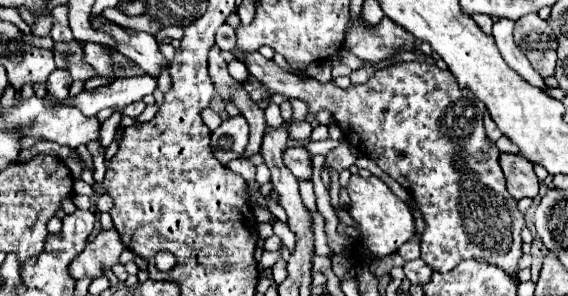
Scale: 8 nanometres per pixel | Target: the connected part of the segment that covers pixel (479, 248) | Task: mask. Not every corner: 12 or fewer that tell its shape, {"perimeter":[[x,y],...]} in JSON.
{"perimeter":[[246,54],[330,110],[416,198],[422,260],[516,280],[524,216],[484,104],[426,62],[340,90]]}

